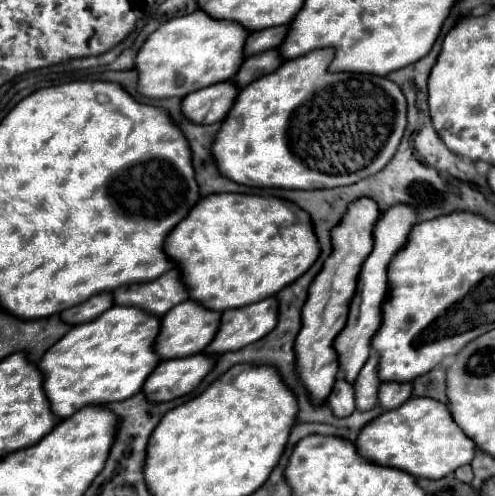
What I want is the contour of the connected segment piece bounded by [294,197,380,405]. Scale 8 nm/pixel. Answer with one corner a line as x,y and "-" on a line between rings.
360,197
360,201
352,201
352,205
348,205
348,213
344,213
340,225
332,229
332,253
324,261
324,269
316,275
316,281
312,281
308,299
302,309
302,329
294,347
296,369
306,389
310,391
312,403
316,405
322,405
328,399
332,385
338,377
338,355
334,351
334,339
346,325
350,301
356,293
358,273
366,257
372,253
372,233
378,215
380,209
376,209
376,201
372,201
370,197

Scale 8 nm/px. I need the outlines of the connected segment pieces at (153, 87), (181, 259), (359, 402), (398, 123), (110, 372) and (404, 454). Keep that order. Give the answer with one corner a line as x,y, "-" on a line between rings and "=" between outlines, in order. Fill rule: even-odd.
200,11
162,23
146,37
136,55
138,93
150,99
184,97
196,89
232,79
244,61
242,51
248,35
244,27
232,21
216,21
=
220,193
220,195
208,195
204,199
200,199
192,211
188,213
188,217
184,221
180,221
180,225
176,225
176,229
172,229
172,233
168,233
168,241
164,241
164,253
168,253
168,257
172,257
172,261
176,263
176,267
180,269
182,281
188,289
188,297
204,307
208,307
210,311
224,311
224,309
236,309
236,307
244,307
244,305
252,305
256,301
262,301
264,297
272,297
276,295
280,289
284,289
284,285
290,285
292,281
296,281
300,275
304,275
308,271
308,267
312,267
312,263
318,259
320,255
320,245
318,239
312,231
312,221
310,215
306,211
302,211
298,205
278,199
278,197
260,197
260,195
240,195
240,193
=
370,353
366,365
362,367
360,375
356,377
354,389
356,389
356,409
358,411
368,411
378,405
378,353
=
320,49
320,51
310,51
308,55
284,61
284,65
280,65
280,69
276,69
276,73
268,73
264,77
260,77
260,81
252,81
252,85
246,85
232,109
228,111
228,115
222,121
220,131
214,137
212,143
212,157
216,161
218,171
240,185
246,187
278,187
278,189
330,189
330,187
340,187
340,185
352,185
360,179
366,179
374,173
378,173
396,153
398,143
402,139
404,127
406,127
406,99
400,93
400,87
396,87
396,83
388,81
386,77
376,77
376,75
362,75
362,73
330,73
328,65
334,57
332,49
=
110,307
94,321
72,327
38,363
52,413
60,419
68,419
86,405
108,405
136,395
152,369
160,363
160,357
152,353
158,331
158,317
132,307
=
412,397
398,409
386,411
370,421
358,435
356,447
360,455
378,465
408,471
414,477
440,479
454,473
460,465
472,461
476,443
456,425
448,405
428,397

